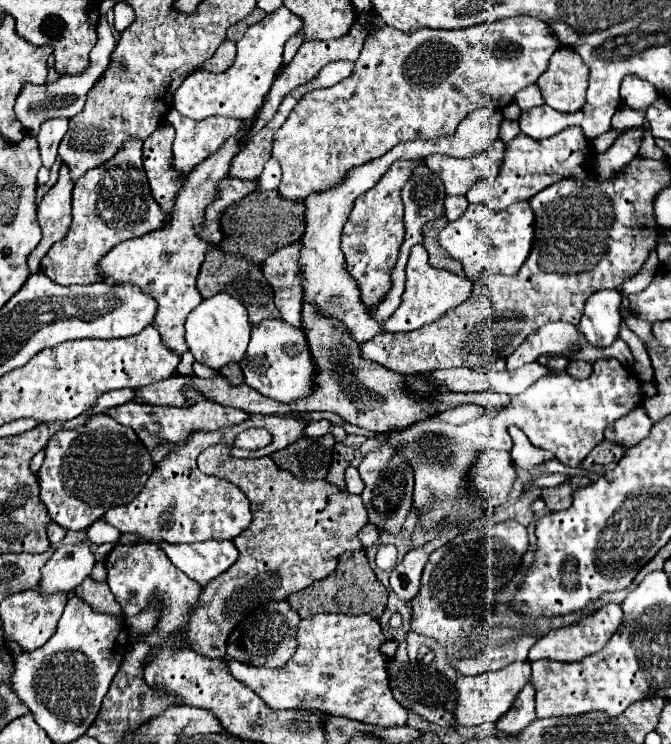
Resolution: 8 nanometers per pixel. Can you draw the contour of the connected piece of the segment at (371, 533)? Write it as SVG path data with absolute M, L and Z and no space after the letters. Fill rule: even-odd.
M367 522L367 524L361 528L361 532L359 532L359 540L363 542L365 548L369 548L369 546L375 546L375 544L377 544L379 534L381 534L381 530L379 530L373 522Z

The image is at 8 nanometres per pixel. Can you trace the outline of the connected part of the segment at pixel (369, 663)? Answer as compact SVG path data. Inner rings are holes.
M317 614L299 622L297 650L283 668L255 668L229 662L231 674L245 682L271 708L327 710L375 726L405 726L409 710L389 690L385 662L379 644L385 642L379 620L359 614Z

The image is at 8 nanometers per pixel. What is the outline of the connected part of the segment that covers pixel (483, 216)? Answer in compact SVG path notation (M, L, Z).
M517 202L507 210L495 212L483 204L469 204L465 214L455 222L449 222L439 232L439 244L463 264L465 278L473 282L473 276L481 274L515 274L527 260L535 236L535 214L529 202Z

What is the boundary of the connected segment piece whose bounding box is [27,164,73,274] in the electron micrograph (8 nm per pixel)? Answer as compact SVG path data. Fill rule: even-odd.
M63 164L57 184L45 194L45 198L37 208L37 218L43 230L43 238L27 260L29 270L33 274L39 272L41 258L49 252L49 248L67 234L67 228L71 224L71 190L73 182L69 178L69 168Z

